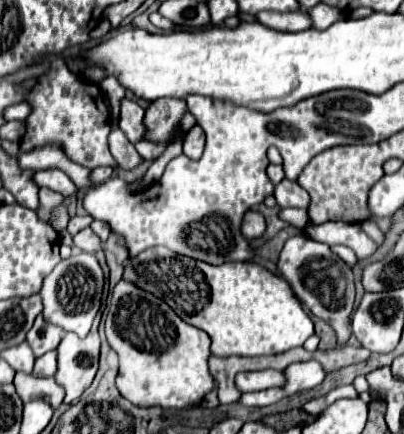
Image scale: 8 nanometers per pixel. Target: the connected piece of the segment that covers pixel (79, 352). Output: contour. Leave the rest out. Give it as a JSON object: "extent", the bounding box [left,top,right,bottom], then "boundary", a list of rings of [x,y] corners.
{"extent":[54,323,100,403],"boundary":[[[98,323],[86,337],[66,333],[58,347],[58,371],[54,379],[66,389],[64,403],[76,401],[94,381],[100,361]]]}

